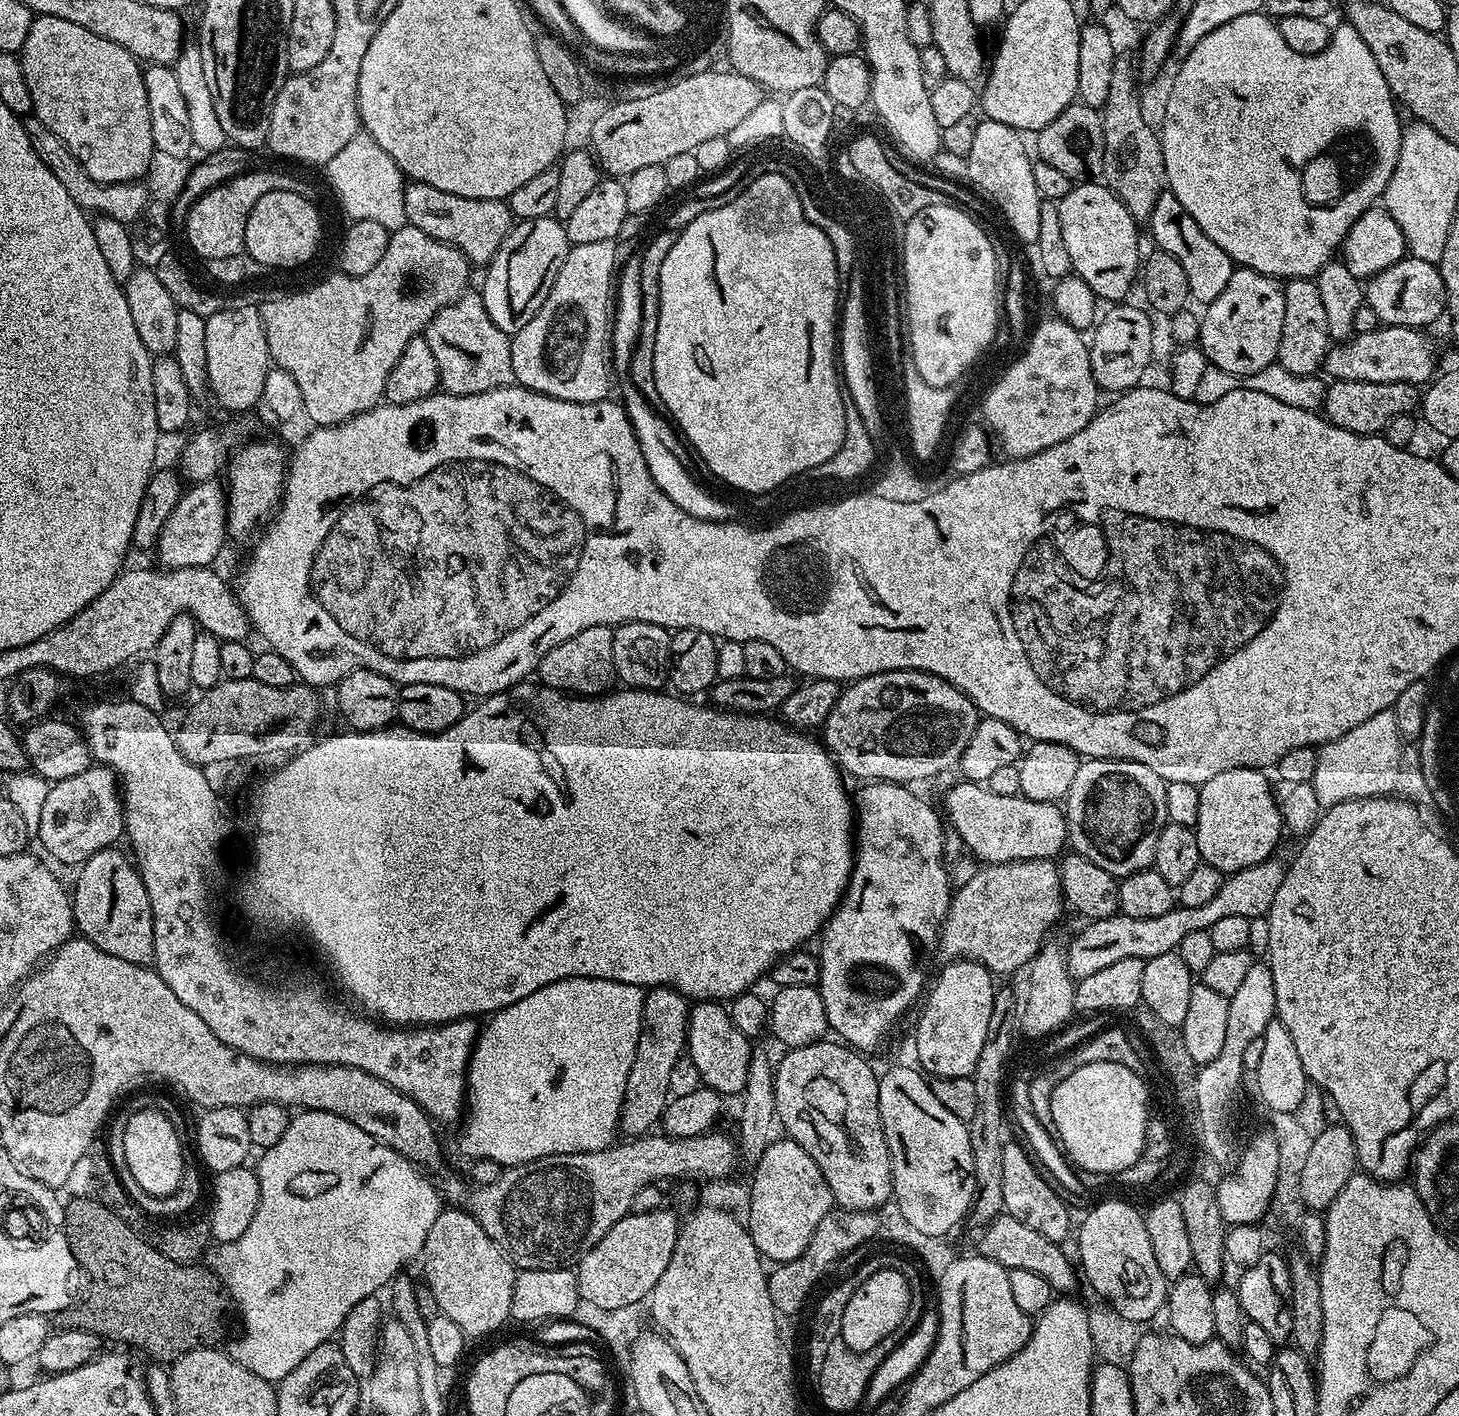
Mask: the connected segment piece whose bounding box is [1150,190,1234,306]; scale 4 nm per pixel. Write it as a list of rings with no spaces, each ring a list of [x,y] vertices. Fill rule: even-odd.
[[[1171,190],[1161,191],[1159,198],[1154,202],[1150,217],[1152,223],[1152,240],[1159,251],[1170,254],[1186,270],[1186,282],[1190,282],[1190,297],[1200,306],[1207,306],[1226,290],[1226,282],[1230,282],[1230,274],[1234,271],[1232,259],[1214,242],[1214,238],[1206,238],[1206,230],[1194,222],[1190,210],[1178,202],[1178,198]]]

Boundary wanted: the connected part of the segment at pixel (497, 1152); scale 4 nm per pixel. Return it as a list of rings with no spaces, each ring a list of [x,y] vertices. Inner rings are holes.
[[[571,976],[565,980],[552,980],[550,986],[526,994],[518,1002],[487,1017],[488,1025],[479,1029],[476,1046],[472,1049],[472,1060],[468,1063],[468,1087],[466,1089],[466,1115],[463,1117],[464,1129],[460,1132],[460,1148],[468,1158],[493,1160],[502,1166],[525,1164],[543,1156],[574,1154],[575,1152],[597,1152],[609,1147],[617,1135],[620,1123],[620,1108],[624,1105],[626,1078],[630,1078],[630,1066],[634,1062],[634,1050],[638,1046],[642,1026],[642,1006],[645,989],[633,984],[623,984],[613,980],[599,980],[585,976]]]

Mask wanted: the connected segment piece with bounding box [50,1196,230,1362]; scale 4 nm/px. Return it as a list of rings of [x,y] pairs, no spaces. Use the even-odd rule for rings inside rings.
[[[74,1196],[65,1203],[62,1231],[87,1283],[89,1280],[92,1285],[84,1301],[81,1299],[66,1310],[51,1313],[51,1323],[57,1329],[79,1326],[101,1338],[109,1336],[120,1344],[141,1348],[156,1362],[171,1362],[190,1350],[215,1348],[221,1343],[219,1340],[228,1328],[230,1297],[228,1288],[211,1268],[200,1262],[180,1263],[164,1257],[154,1247],[142,1242],[122,1217],[86,1196]]]

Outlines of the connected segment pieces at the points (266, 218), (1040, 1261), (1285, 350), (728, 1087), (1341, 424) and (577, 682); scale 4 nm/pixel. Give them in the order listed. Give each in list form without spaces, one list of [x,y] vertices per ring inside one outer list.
[[[274,190],[270,194],[262,194],[258,202],[254,202],[254,210],[250,210],[250,218],[246,218],[246,238],[244,251],[254,262],[258,262],[261,269],[268,268],[296,268],[304,264],[316,252],[320,244],[320,212],[304,197],[303,191]]]
[[[1001,1214],[995,1216],[989,1224],[983,1225],[980,1241],[977,1242],[975,1251],[981,1256],[990,1258],[994,1262],[998,1262],[1006,1269],[1030,1270],[1030,1274],[1038,1274],[1038,1278],[1042,1278],[1052,1288],[1056,1294],[1072,1294],[1076,1288],[1076,1276],[1078,1280],[1078,1272],[1074,1267],[1074,1260],[1063,1252],[1061,1245],[1050,1238],[1042,1238],[1042,1234],[1038,1234],[1038,1230],[1030,1230],[1030,1226],[1025,1226],[1022,1222],[1018,1222],[1018,1218]]]
[[[1305,278],[1287,281],[1283,290],[1286,314],[1282,317],[1282,342],[1278,342],[1276,363],[1283,366],[1289,377],[1315,377],[1323,369],[1330,347],[1326,310],[1318,294],[1318,286],[1315,279]]]
[[[697,1000],[691,1005],[688,1014],[688,1043],[686,1056],[692,1059],[696,1072],[700,1075],[699,1083],[705,1088],[719,1092],[725,1098],[739,1097],[746,1086],[746,1078],[750,1074],[750,1058],[754,1051],[753,1041],[730,1018],[727,1007],[715,1000]]]
[[[1332,380],[1324,390],[1322,412],[1331,424],[1342,430],[1350,430],[1354,434],[1363,436],[1374,436],[1383,433],[1388,421],[1415,413],[1421,404],[1421,389],[1414,384]]]
[[[595,624],[574,634],[574,638],[566,638],[566,642],[558,642],[558,646],[542,658],[538,680],[548,688],[557,688],[559,692],[575,694],[580,698],[607,693],[616,680],[612,628],[606,624]]]

